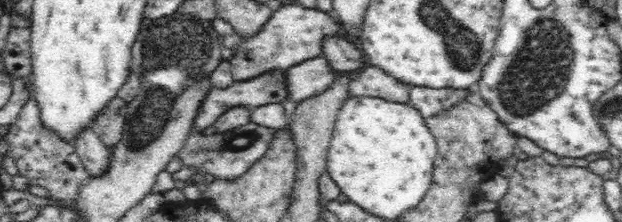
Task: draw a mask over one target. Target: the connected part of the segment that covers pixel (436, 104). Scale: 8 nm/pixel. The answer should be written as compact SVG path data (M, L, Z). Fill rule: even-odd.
M416 86L410 90L409 102L427 118L436 116L448 106L456 104L464 94L464 89L427 89Z

